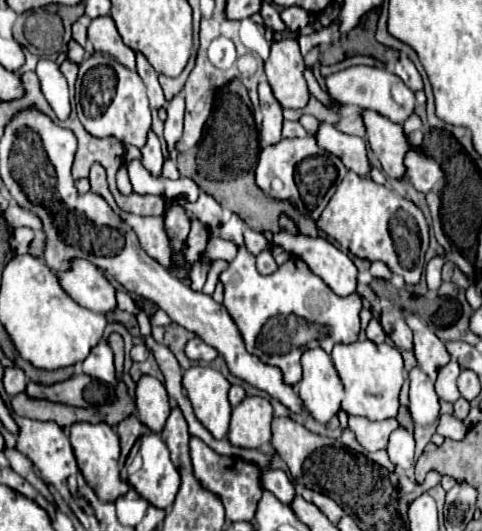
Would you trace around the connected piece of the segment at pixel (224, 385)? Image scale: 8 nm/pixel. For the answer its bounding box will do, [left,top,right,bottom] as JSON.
[183,366,231,440]

